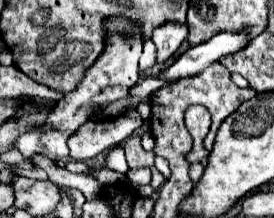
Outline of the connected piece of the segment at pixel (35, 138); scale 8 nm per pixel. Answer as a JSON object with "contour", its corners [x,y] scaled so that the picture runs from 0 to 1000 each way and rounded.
{"contour":[[[387,83],[380,128],[394,138],[387,183],[380,183],[380,229],[365,266],[307,330],[307,358],[277,394],[277,413],[234,431],[219,468],[197,477],[190,523],[175,532],[168,569],[146,596],[117,596],[88,624],[66,633],[58,679],[95,716],[117,725],[117,706],[146,697],[190,734],[241,734],[248,725],[248,661],[241,642],[255,615],[321,560],[321,541],[372,495],[380,477],[409,477],[438,450],[467,440],[467,404],[504,385],[511,367],[511,312],[504,312],[504,266],[518,257],[518,101],[511,92],[467,92],[467,83]]]}

